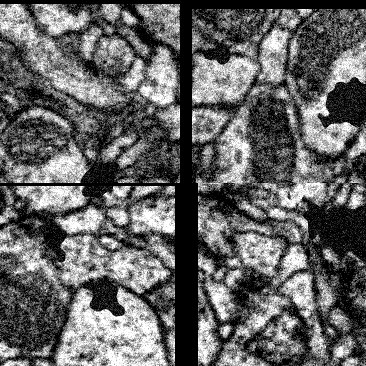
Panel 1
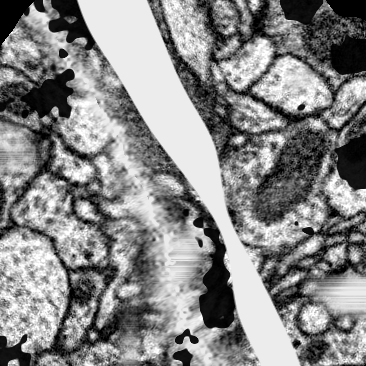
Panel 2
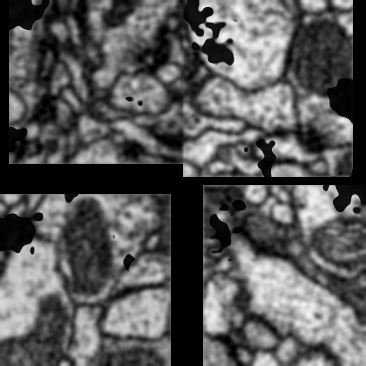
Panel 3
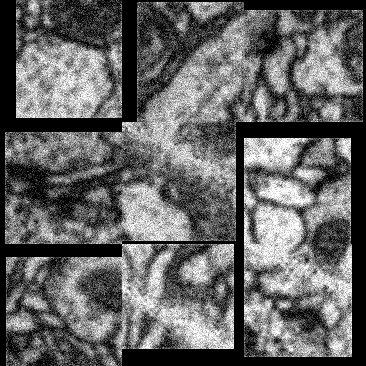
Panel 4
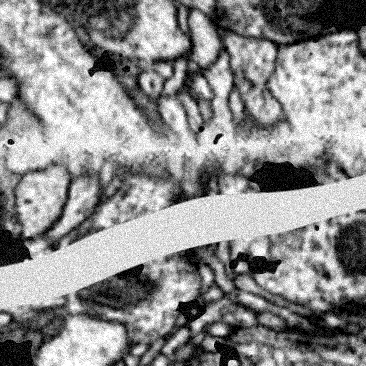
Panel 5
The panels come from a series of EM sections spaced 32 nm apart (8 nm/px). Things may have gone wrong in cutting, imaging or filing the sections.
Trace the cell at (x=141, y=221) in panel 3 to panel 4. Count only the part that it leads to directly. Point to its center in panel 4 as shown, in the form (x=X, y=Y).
(x=102, y=276)

